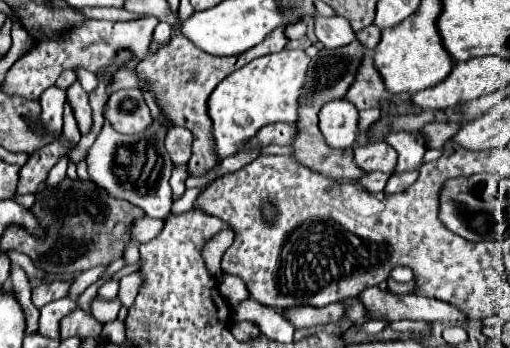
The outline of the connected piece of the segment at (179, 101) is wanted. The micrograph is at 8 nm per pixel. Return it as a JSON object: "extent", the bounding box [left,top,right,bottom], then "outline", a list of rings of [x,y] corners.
{"extent":[136,26,288,178],"outline":[[[286,26],[274,28],[274,32],[270,32],[270,36],[266,40],[262,40],[258,46],[246,50],[244,54],[228,56],[228,58],[216,58],[216,56],[210,56],[206,52],[200,52],[188,38],[184,38],[178,32],[172,32],[172,40],[166,48],[160,48],[156,54],[148,54],[138,64],[138,68],[136,68],[138,78],[142,80],[144,90],[154,94],[154,100],[156,100],[158,108],[162,108],[162,114],[172,124],[182,124],[194,132],[192,158],[188,160],[188,172],[192,178],[206,176],[212,168],[216,168],[220,164],[214,136],[212,136],[212,124],[210,124],[210,116],[208,116],[210,92],[216,88],[218,82],[222,82],[222,78],[226,78],[234,70],[242,68],[250,60],[282,50],[288,44],[284,30],[286,30]]]}

